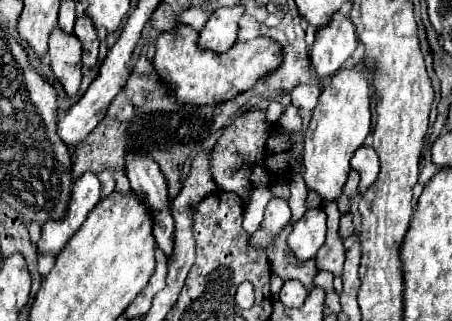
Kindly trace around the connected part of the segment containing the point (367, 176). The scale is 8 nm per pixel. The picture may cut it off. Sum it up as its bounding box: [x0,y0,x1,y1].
[351,146,379,194]

